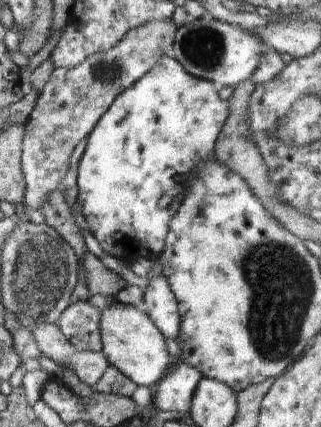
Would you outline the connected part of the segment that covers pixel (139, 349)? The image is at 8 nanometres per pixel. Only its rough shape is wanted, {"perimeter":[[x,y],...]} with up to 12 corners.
{"perimeter":[[134,305],[100,310],[102,352],[137,386],[175,362],[166,337]]}

